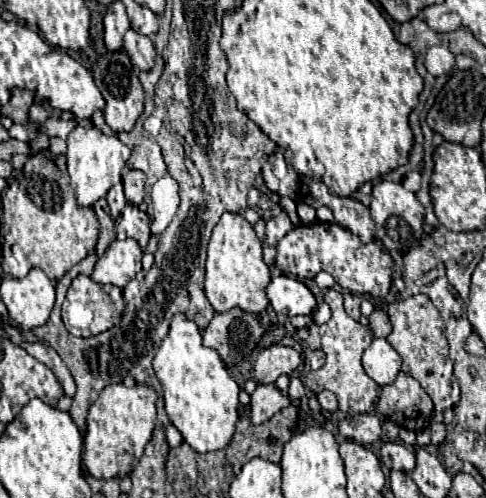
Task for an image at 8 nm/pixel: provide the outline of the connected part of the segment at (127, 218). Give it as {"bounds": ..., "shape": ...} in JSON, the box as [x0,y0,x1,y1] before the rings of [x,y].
{"bounds":[116,205,150,249],"shape":[[[126,205],[126,209],[116,221],[116,235],[118,239],[132,237],[144,249],[150,239],[150,217],[136,205]]]}

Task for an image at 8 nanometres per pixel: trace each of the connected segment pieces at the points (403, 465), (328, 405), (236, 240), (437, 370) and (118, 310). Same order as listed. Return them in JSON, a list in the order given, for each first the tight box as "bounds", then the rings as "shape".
[{"bounds":[380,441,416,473],"shape":[[[392,441],[384,443],[380,447],[380,457],[388,469],[398,469],[398,471],[410,473],[416,467],[414,451],[402,443],[392,443]]]},{"bounds":[316,391,338,411],"shape":[[[320,391],[316,397],[318,397],[318,403],[320,403],[320,407],[322,407],[324,411],[336,411],[336,409],[338,409],[338,401],[336,401],[334,393],[330,393],[330,391]]]},{"bounds":[204,213,270,313],"shape":[[[224,213],[218,225],[212,229],[206,259],[206,283],[204,291],[218,313],[226,313],[232,307],[240,307],[248,313],[262,313],[268,307],[266,287],[270,283],[270,269],[262,261],[262,243],[252,225],[240,213]]]},{"bounds":[384,295,460,411],"shape":[[[412,295],[408,299],[394,301],[384,307],[394,329],[386,337],[390,345],[402,355],[402,371],[410,373],[420,385],[430,393],[436,411],[444,411],[454,407],[460,401],[458,381],[452,373],[452,361],[448,357],[448,341],[444,335],[444,323],[434,307],[434,303],[426,295]]]},{"bounds":[62,275,124,337],"shape":[[[78,275],[62,303],[62,321],[68,329],[68,333],[78,337],[92,337],[96,333],[102,333],[110,327],[114,327],[114,317],[122,317],[124,309],[124,297],[122,289],[116,285],[100,285],[92,281],[88,275]]]}]

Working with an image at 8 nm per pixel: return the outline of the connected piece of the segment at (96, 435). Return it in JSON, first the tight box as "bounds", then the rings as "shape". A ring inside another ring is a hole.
{"bounds":[82,385,156,479],"shape":[[[108,385],[92,403],[86,419],[82,467],[96,479],[124,477],[138,465],[156,423],[156,393],[148,385]]]}

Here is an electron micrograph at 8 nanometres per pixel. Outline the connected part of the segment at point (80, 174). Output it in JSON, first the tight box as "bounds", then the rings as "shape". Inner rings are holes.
{"bounds":[66,125,130,207],"shape":[[[76,125],[72,133],[66,137],[68,143],[68,173],[70,173],[70,183],[74,187],[78,205],[90,207],[98,199],[106,197],[108,189],[114,185],[114,181],[120,181],[122,169],[130,157],[130,149],[116,137],[106,137],[100,129],[96,127],[82,127]]]}

